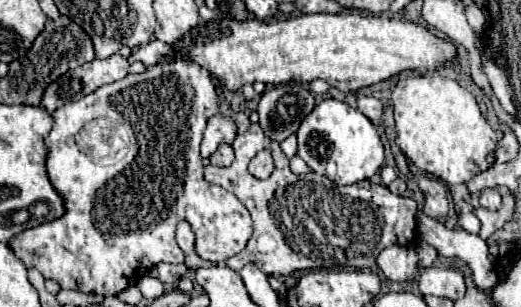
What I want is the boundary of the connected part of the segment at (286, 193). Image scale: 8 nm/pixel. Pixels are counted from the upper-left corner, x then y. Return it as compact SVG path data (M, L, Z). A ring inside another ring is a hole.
M251 124L251 128L245 134L239 134L233 142L235 150L235 160L229 168L215 168L215 166L205 166L205 180L211 184L219 184L225 190L233 192L251 212L253 218L253 236L247 242L247 248L233 258L226 260L226 265L233 270L241 270L247 262L255 262L259 270L265 274L273 276L287 276L295 270L311 270L311 268L333 268L333 266L349 266L349 268L375 268L375 260L381 250L389 246L411 246L417 242L417 202L405 196L395 196L389 192L385 184L375 184L369 180L351 184L351 186L341 186L337 188L329 178L321 178L317 174L307 174L307 176L297 176L289 168L289 160L279 148L279 142L269 140L265 142L265 148L273 156L273 174L267 180L253 178L247 170L249 160L263 150L263 128L259 124Z

